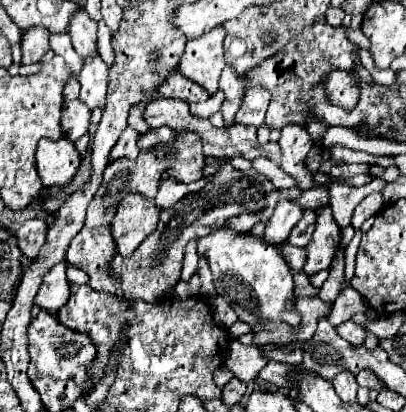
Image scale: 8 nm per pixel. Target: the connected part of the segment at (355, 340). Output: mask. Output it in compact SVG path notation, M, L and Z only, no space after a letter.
M345 321L345 323L337 325L335 329L337 329L339 337L347 339L353 347L361 347L363 341L365 341L365 335L367 335L367 329L363 329L361 325L357 325L357 323L353 323L353 321Z

